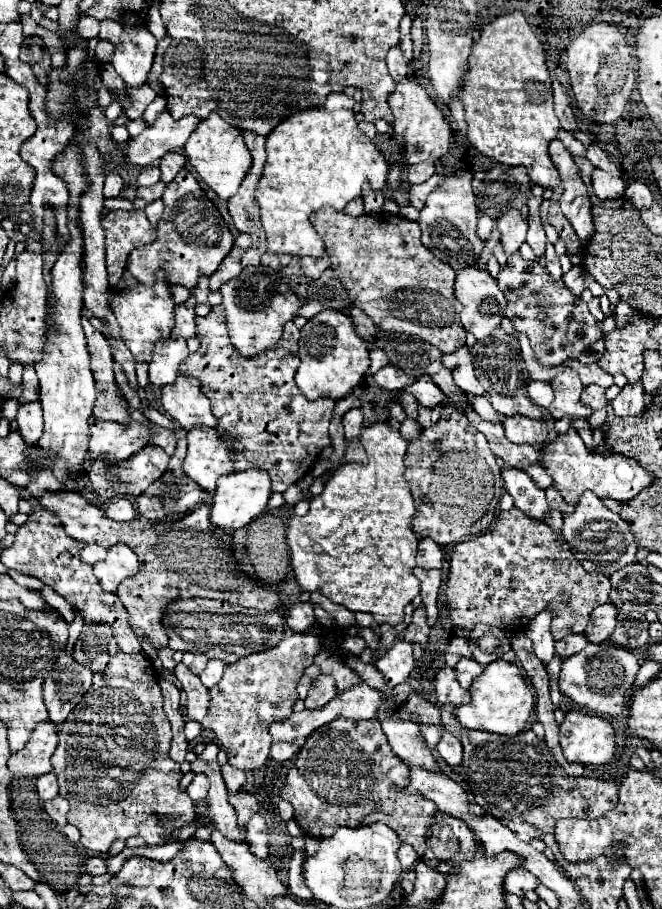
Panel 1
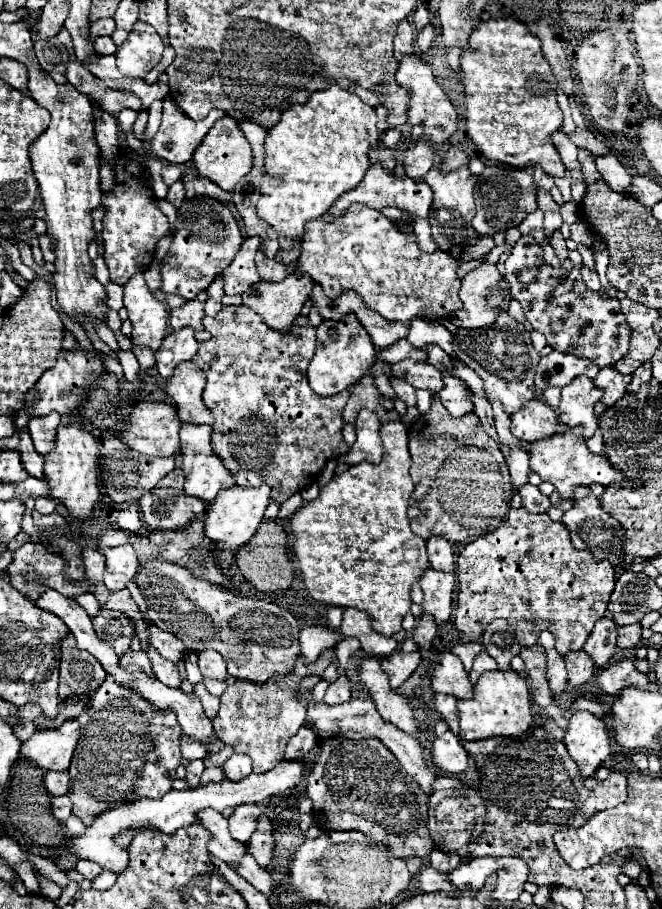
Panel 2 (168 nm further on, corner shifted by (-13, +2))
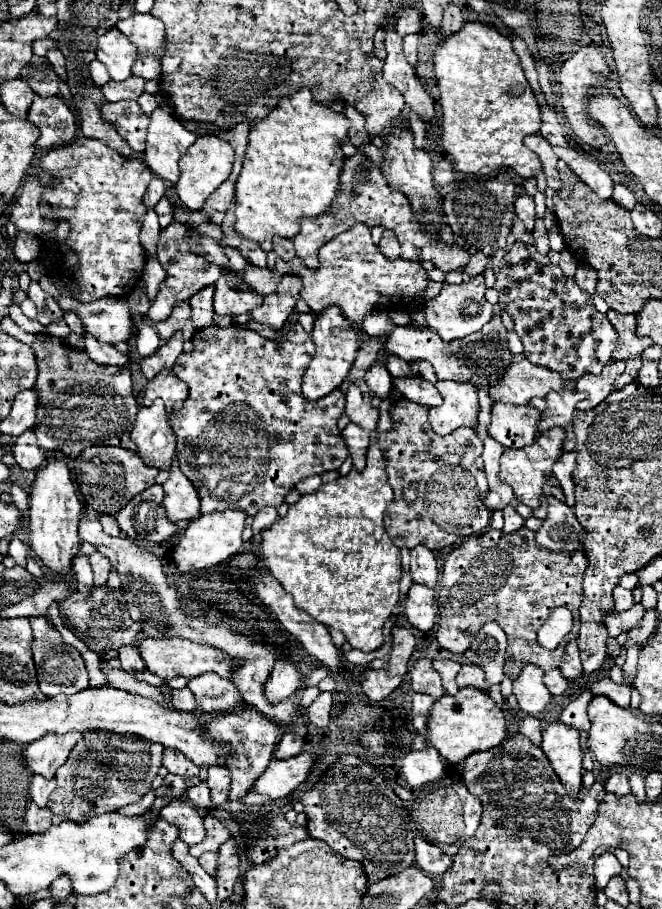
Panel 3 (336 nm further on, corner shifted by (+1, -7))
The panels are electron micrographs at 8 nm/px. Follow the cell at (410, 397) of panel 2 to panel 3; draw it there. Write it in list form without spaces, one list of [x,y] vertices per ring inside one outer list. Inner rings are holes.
[[[380,361],[370,365],[370,369],[366,371],[364,381],[366,381],[366,385],[370,387],[370,391],[376,397],[388,397],[390,391],[392,391],[392,377],[390,377],[388,369]]]

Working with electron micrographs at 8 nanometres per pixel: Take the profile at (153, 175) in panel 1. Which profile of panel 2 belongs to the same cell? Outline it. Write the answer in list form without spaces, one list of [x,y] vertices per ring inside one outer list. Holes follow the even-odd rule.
[[[164,164],[162,180],[166,182],[166,186],[172,186],[176,180],[180,180],[180,176],[182,176],[182,172],[180,172],[180,168],[176,164]]]

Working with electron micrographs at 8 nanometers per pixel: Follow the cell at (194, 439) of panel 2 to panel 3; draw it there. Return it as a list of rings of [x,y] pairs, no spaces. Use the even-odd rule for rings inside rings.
[[[174,459],[172,467],[170,467],[170,477],[162,485],[162,489],[164,489],[162,505],[172,523],[192,521],[196,517],[200,517],[200,501],[198,501],[200,497],[198,497],[196,489],[192,487],[192,483],[184,477],[184,473],[180,473],[178,459]]]

